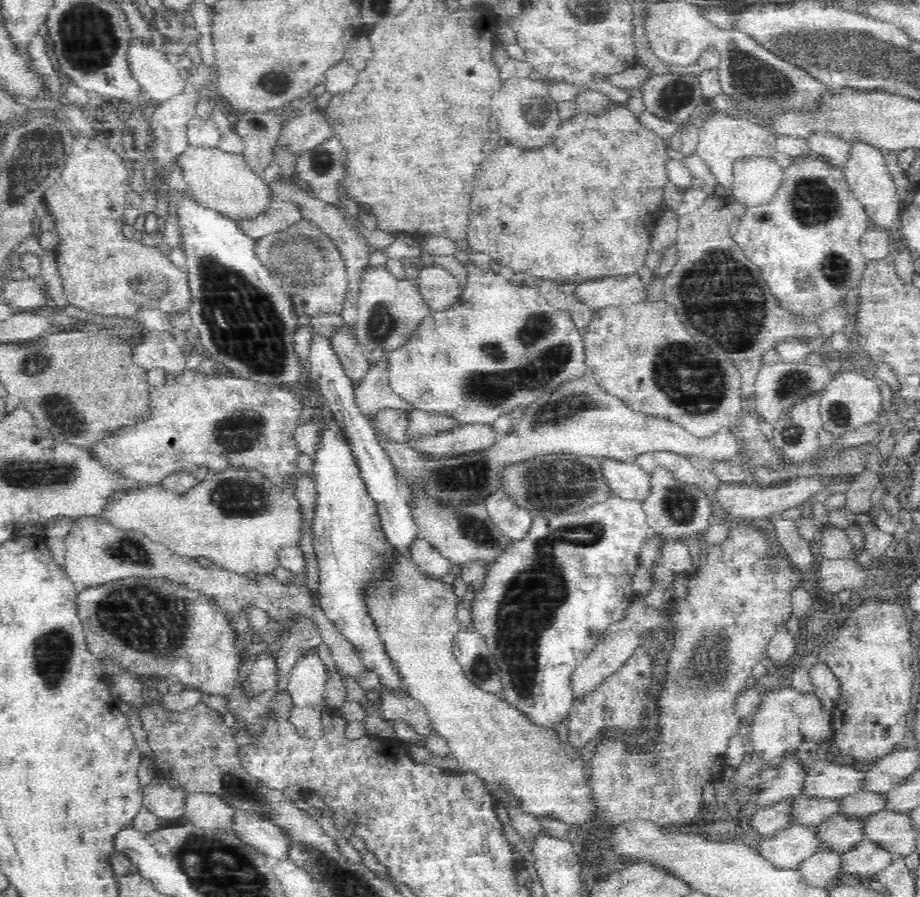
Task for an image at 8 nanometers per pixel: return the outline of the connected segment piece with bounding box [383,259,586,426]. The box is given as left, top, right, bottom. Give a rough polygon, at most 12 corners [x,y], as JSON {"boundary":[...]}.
{"boundary":[[465,263],[386,351],[392,390],[464,425],[586,365],[570,309]]}

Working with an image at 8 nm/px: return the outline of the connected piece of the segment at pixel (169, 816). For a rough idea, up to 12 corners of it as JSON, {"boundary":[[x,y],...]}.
{"boundary":[[143,786],[143,807],[162,821],[183,818],[186,792]]}

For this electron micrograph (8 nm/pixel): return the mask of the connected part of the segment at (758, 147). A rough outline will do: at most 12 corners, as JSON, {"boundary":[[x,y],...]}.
{"boundary":[[705,105],[698,156],[732,186],[738,157],[770,157],[777,136]]}

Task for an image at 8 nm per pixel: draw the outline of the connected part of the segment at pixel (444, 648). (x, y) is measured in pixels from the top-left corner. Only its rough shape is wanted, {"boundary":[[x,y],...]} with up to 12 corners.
{"boundary":[[399,558],[369,587],[407,695],[494,798],[600,822],[556,727],[468,679],[453,586]]}

